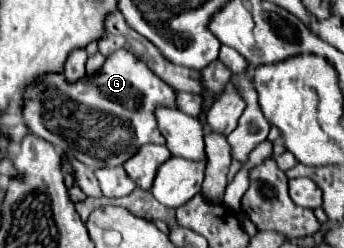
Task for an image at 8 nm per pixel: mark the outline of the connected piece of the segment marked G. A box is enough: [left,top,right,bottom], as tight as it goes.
[22,50,178,170]

